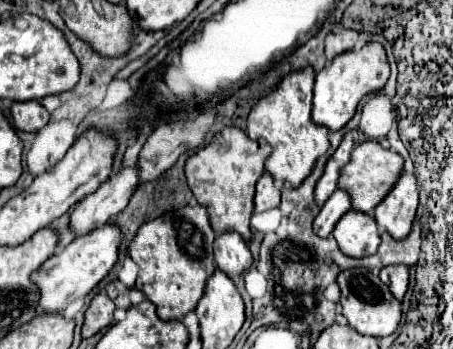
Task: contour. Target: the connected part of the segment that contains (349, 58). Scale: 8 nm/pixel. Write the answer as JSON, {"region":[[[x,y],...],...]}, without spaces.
{"region":[[[368,42],[356,52],[348,50],[340,56],[336,56],[330,64],[324,66],[324,70],[320,70],[316,74],[314,104],[312,104],[314,106],[312,108],[314,124],[322,124],[332,132],[342,130],[344,124],[354,116],[358,102],[366,94],[382,90],[388,76],[390,76],[390,66],[386,60],[386,52],[384,52],[382,44],[378,44],[378,42]]]}

